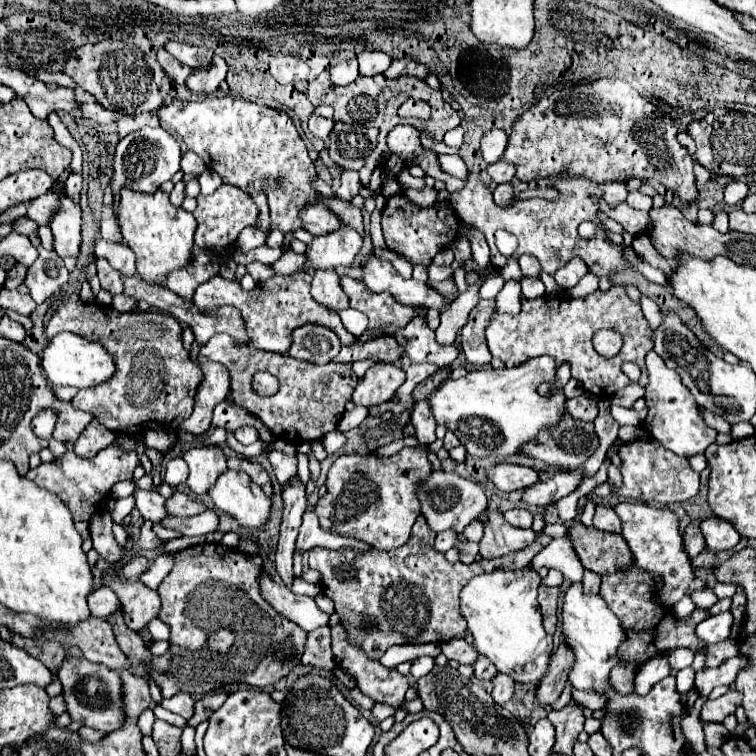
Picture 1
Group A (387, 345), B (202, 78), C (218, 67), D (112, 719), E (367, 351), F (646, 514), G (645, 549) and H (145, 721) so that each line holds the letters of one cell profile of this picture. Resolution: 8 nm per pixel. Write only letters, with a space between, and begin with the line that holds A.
A E
B C
D
F G
H

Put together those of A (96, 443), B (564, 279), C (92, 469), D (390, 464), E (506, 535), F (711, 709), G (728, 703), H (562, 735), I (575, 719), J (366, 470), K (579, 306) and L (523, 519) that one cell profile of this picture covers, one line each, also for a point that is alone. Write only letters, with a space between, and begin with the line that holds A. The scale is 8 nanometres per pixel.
A
B
C
D J
E
F G
H I
K
L

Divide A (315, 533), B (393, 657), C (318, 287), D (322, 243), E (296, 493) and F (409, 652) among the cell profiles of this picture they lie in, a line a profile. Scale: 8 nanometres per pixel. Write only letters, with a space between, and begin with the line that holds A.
A
B F
C
D
E

